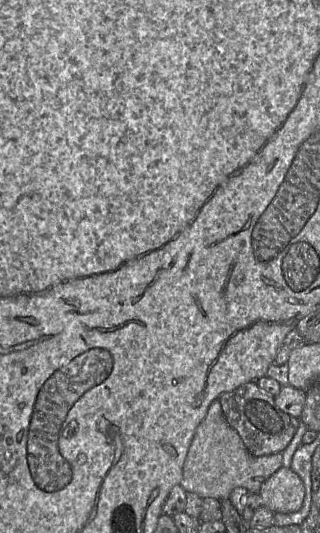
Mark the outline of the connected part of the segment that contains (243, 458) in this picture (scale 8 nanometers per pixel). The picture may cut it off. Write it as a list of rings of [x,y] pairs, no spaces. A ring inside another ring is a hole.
[[[216,399],[195,431],[185,458],[180,485],[201,498],[223,500],[229,498],[236,487],[256,494],[262,484],[282,466],[282,453],[254,456],[248,451],[239,434],[225,420],[220,401]]]

